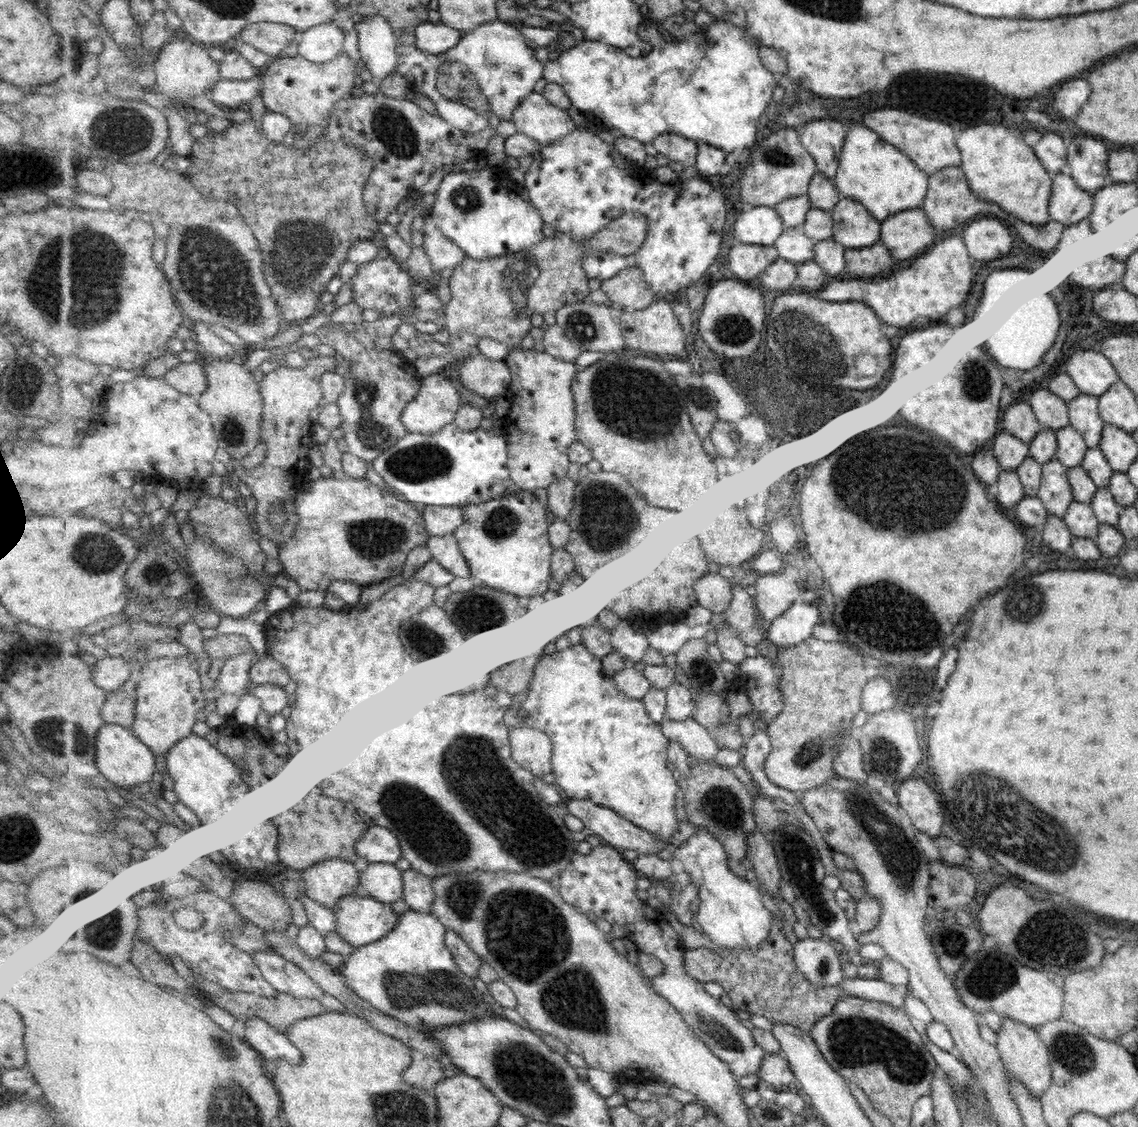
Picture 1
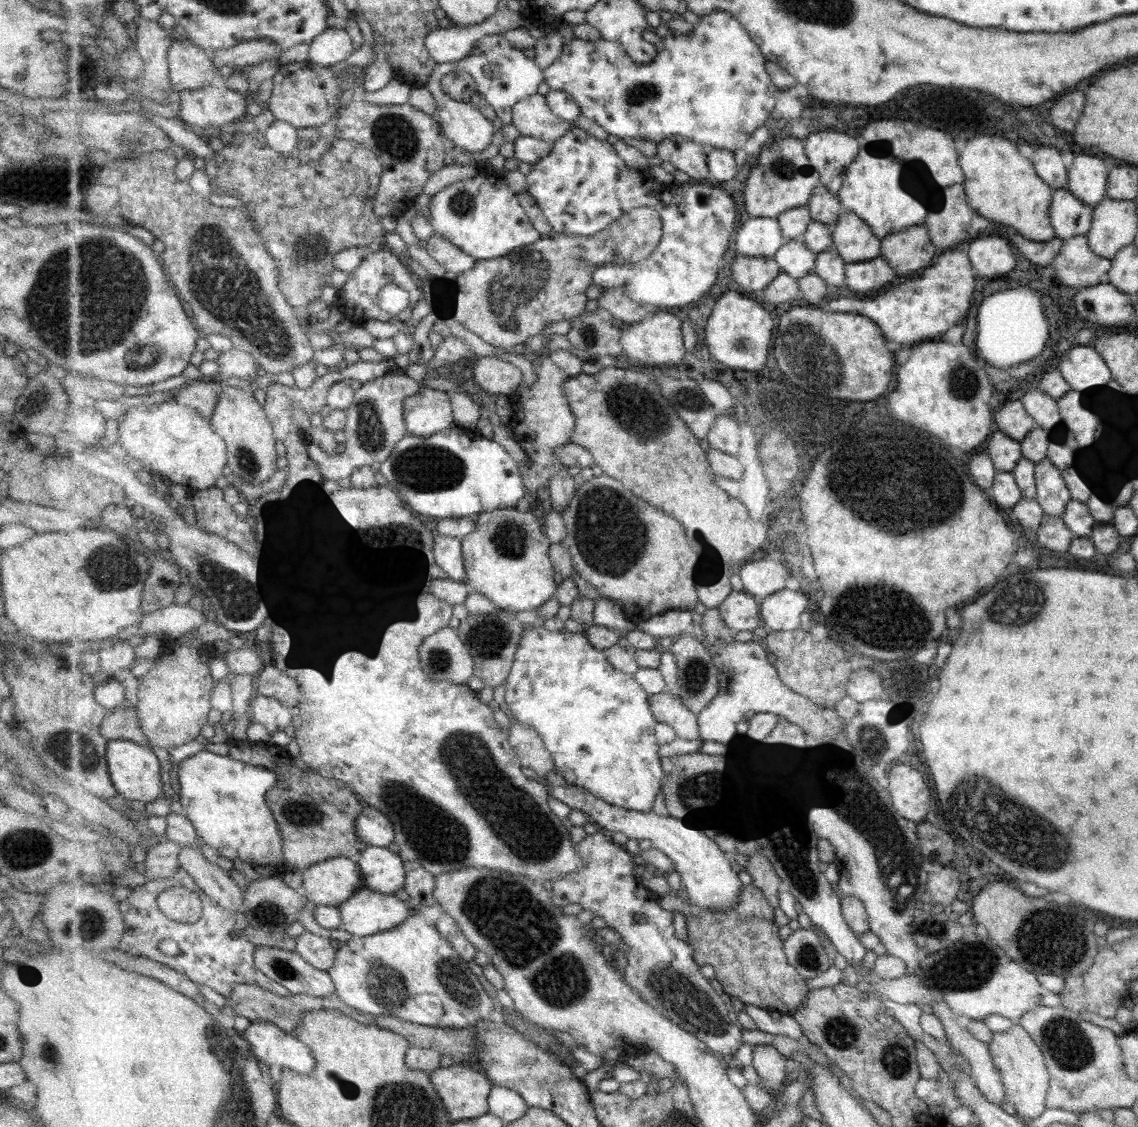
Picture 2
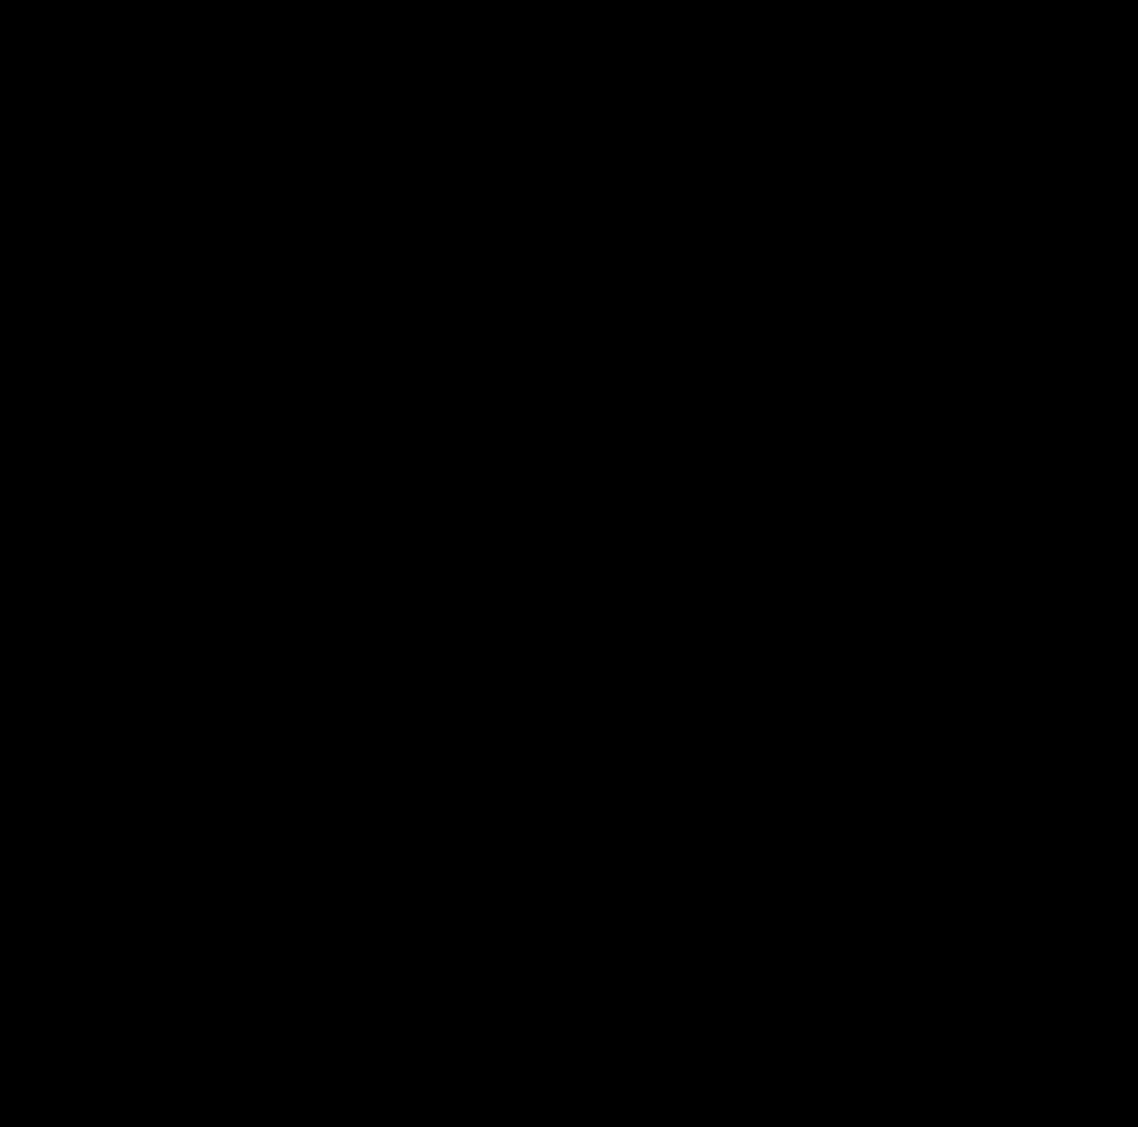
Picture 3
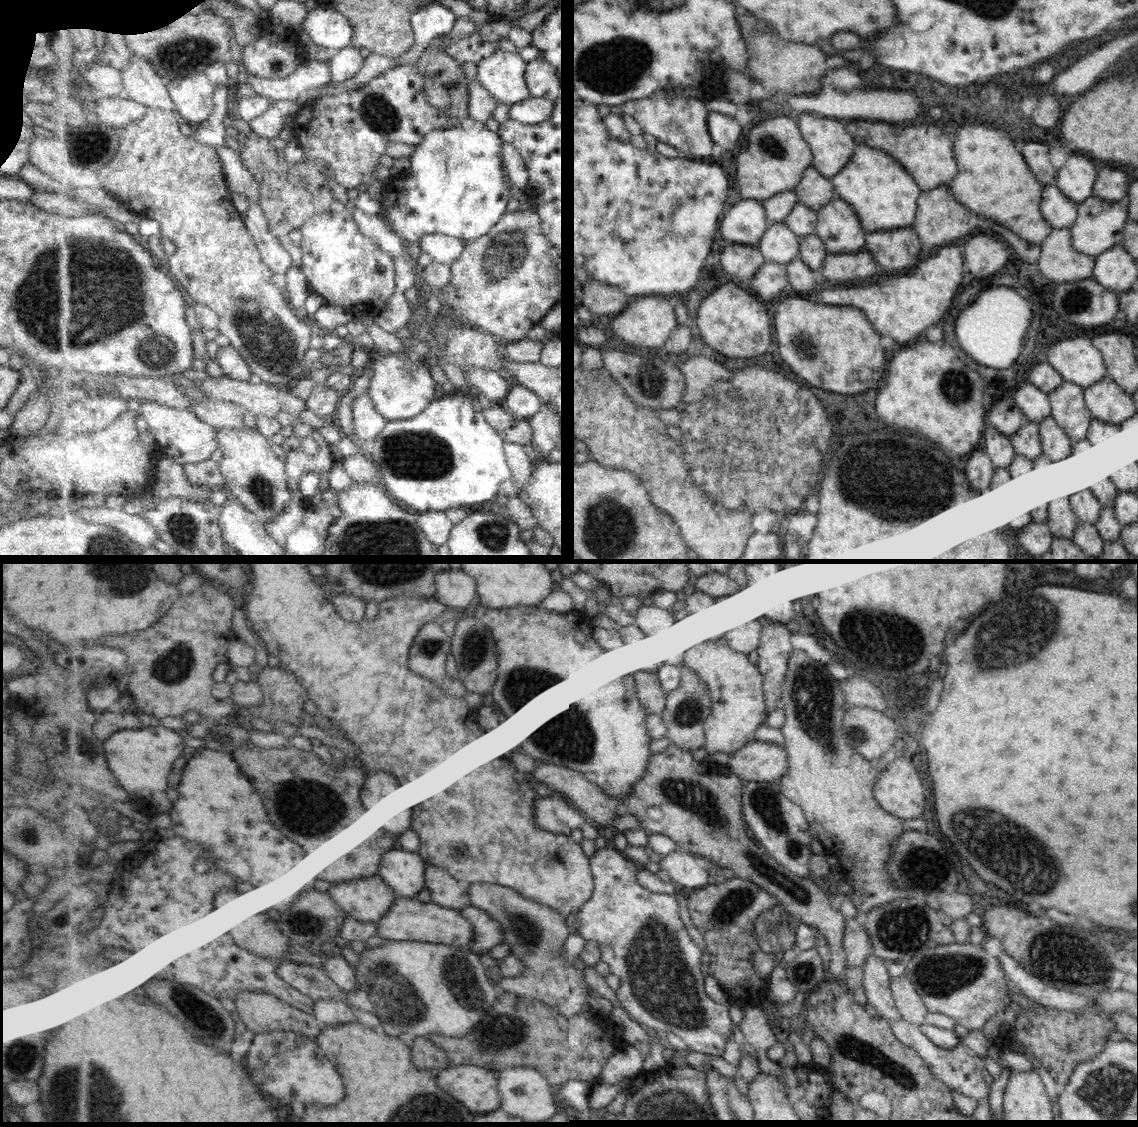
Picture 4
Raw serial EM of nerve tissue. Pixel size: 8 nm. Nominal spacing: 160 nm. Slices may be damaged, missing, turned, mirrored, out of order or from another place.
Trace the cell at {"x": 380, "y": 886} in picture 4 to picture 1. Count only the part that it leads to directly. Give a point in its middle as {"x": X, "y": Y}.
{"x": 329, "y": 882}

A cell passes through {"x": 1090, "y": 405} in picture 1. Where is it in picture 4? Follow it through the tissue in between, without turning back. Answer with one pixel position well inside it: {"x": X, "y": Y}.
{"x": 1067, "y": 407}

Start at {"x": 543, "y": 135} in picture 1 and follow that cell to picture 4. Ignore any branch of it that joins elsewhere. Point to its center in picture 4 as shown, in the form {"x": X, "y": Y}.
{"x": 504, "y": 75}

